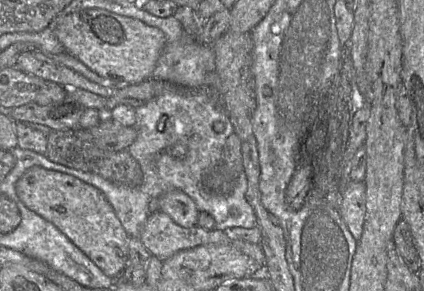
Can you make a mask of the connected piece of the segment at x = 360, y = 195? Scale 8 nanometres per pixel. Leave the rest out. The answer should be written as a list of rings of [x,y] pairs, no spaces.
[[[364,181],[344,183],[340,189],[339,211],[353,238],[361,239],[366,219],[366,187]]]

